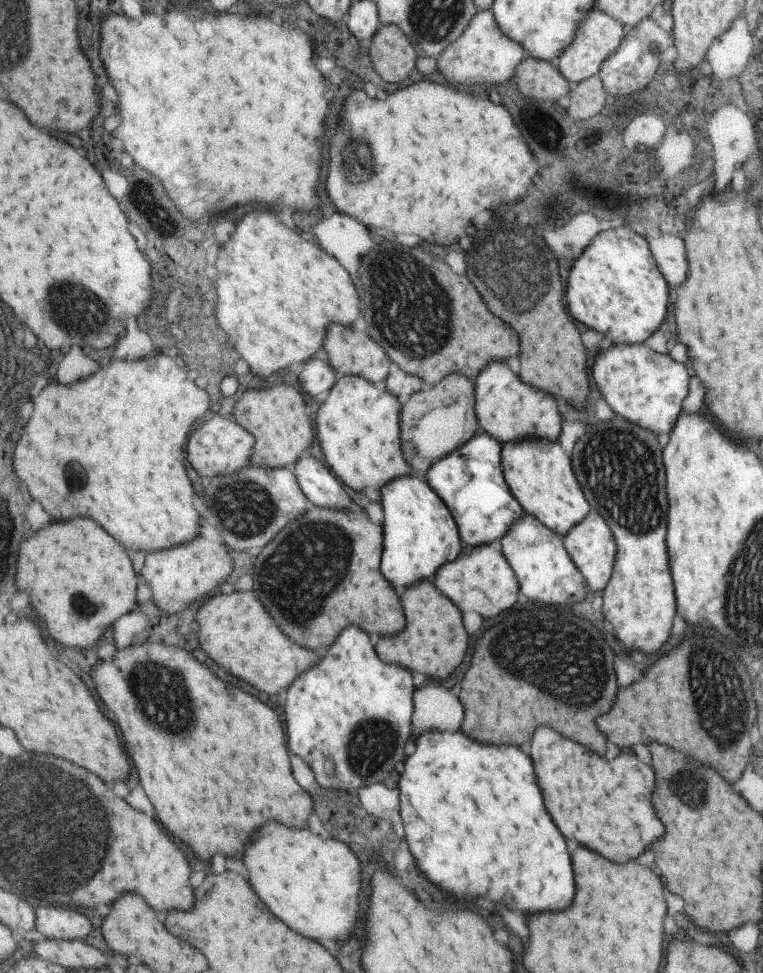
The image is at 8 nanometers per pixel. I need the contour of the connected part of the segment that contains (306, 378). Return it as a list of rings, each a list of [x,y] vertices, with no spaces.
[[[325,356],[311,359],[307,364],[304,364],[301,374],[299,374],[302,388],[319,404],[323,404],[323,400],[327,400],[333,384],[336,385],[339,379],[340,376],[337,375]]]

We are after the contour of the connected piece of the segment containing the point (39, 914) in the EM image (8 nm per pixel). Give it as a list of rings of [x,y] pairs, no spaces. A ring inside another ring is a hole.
[[[41,905],[36,912],[36,930],[47,939],[83,941],[93,930],[91,920],[81,911],[65,910],[65,907]]]

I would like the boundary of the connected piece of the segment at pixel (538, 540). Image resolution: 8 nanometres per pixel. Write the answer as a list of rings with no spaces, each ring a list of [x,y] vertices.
[[[523,514],[498,542],[501,554],[511,566],[519,592],[537,604],[577,604],[588,594],[580,569],[573,564],[559,534],[541,524],[535,517]]]

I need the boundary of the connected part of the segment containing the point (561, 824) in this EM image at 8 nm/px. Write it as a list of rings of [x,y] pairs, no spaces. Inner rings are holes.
[[[541,726],[535,730],[537,732],[533,734],[529,744],[529,758],[533,762],[539,792],[545,804],[549,806],[545,810],[565,840],[571,838],[585,848],[593,848],[593,852],[601,852],[605,860],[625,864],[629,860],[635,860],[647,846],[651,846],[663,834],[663,826],[651,808],[653,772],[643,766],[631,751],[623,750],[613,760],[609,760],[589,752],[583,745],[572,740],[565,740],[561,734],[549,727]]]

